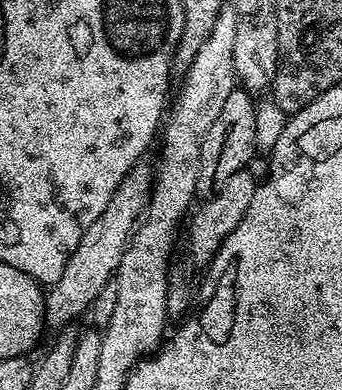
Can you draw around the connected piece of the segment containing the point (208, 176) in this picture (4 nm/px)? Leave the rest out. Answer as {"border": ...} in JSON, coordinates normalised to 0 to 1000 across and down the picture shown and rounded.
{"border":[[[696,221],[681,228],[640,282],[640,303],[605,333],[588,387],[588,462],[576,472],[579,505],[608,508],[658,472],[690,441],[713,441],[731,428],[728,408],[754,387],[746,354],[746,292],[751,267],[743,249]]]}

